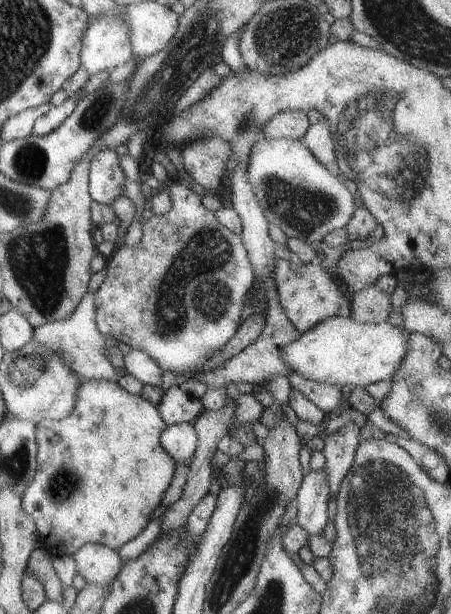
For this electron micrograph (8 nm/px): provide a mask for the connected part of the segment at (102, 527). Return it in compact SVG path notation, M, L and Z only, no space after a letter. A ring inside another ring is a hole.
M105 379L84 380L77 391L77 398L74 409L70 415L62 419L55 420L44 418L36 423L37 432L37 470L30 485L21 497L23 510L34 520L38 530L40 549L50 554L52 557L60 554L72 554L87 543L97 543L110 547L110 549L119 550L124 543L140 535L142 530L148 525L149 517L154 508L160 505L160 500L164 492L168 489L174 475L176 462L174 458L161 446L160 436L167 428L165 419L161 416L159 409L150 401L146 401L142 396L126 392L118 381Z

